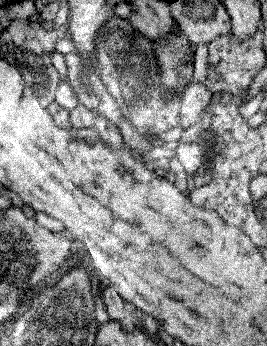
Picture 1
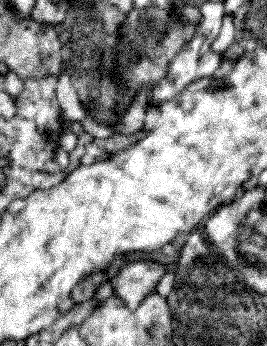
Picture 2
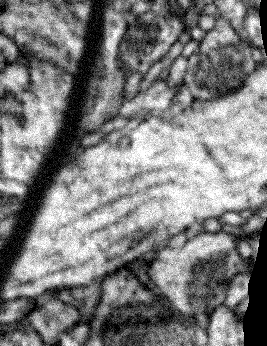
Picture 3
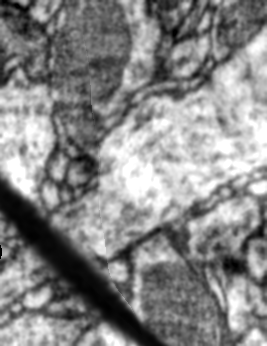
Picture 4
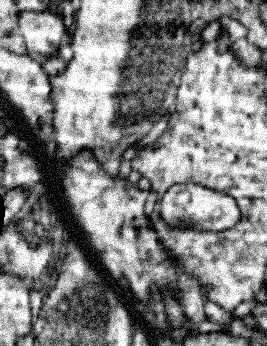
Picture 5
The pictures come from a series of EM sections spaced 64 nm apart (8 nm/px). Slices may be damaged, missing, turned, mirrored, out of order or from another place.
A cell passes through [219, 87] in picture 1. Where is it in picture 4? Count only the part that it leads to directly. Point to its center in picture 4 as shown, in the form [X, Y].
[0, 36]

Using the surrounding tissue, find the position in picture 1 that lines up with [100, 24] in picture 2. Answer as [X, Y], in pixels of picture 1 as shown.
[162, 43]

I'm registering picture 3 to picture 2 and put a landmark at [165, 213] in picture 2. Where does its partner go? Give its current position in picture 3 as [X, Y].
[85, 252]

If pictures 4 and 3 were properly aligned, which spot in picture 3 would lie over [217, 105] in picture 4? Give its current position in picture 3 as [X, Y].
[199, 133]

